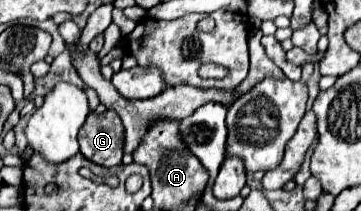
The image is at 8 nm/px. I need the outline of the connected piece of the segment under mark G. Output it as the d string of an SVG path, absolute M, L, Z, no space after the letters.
M113 110L103 114L91 112L79 130L81 154L105 168L121 164L123 158L123 124Z

